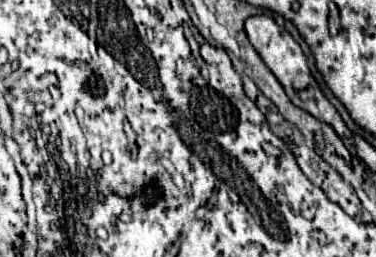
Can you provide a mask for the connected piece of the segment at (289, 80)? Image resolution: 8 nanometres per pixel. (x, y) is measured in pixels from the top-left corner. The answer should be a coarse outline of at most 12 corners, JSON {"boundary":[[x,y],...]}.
{"boundary":[[270,16],[246,20],[252,46],[294,106],[346,128],[302,48]]}

